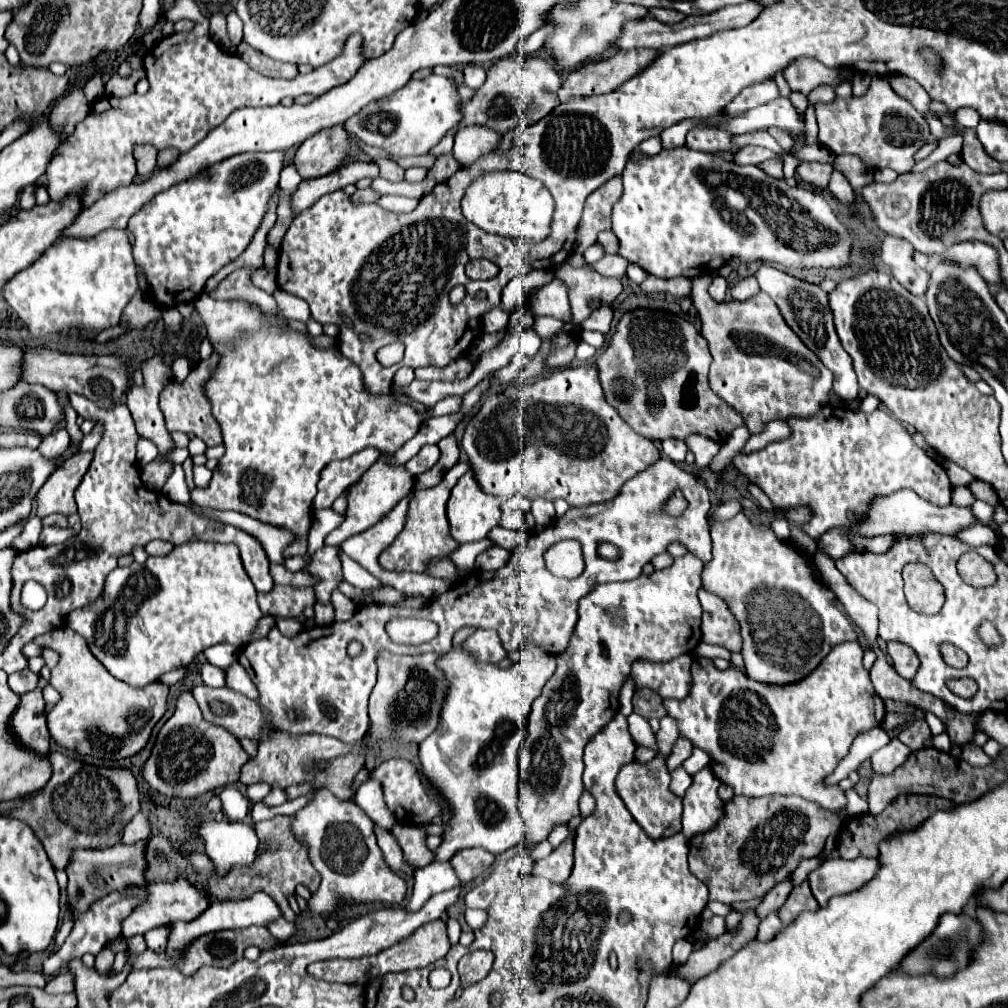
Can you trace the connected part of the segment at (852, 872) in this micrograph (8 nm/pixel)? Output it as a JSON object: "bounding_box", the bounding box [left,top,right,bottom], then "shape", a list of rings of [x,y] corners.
{"bounding_box":[808,857,878,907],"shape":[[[828,857],[818,869],[808,875],[808,883],[818,905],[824,907],[830,897],[852,893],[866,885],[876,875],[878,867],[878,859],[860,857],[854,861],[846,861],[840,857]]]}

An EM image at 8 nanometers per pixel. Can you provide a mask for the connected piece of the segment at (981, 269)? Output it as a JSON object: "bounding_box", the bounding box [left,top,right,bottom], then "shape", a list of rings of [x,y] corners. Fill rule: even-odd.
{"bounding_box":[938,243,1000,285],"shape":[[[958,243],[938,255],[938,259],[952,265],[956,263],[958,267],[974,267],[988,285],[1000,283],[998,255],[994,247],[988,247],[984,243]]]}

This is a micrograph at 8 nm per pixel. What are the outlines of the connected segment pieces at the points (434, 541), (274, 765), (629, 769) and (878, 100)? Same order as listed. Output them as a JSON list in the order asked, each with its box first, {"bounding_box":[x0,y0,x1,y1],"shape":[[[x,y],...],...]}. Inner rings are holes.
[{"bounding_box":[379,461,468,573],"shape":[[[458,461],[452,469],[448,469],[442,477],[442,481],[436,487],[414,491],[410,503],[408,503],[408,515],[402,531],[394,539],[390,547],[386,547],[379,556],[379,563],[384,569],[390,571],[414,571],[414,573],[424,573],[428,569],[428,563],[432,559],[450,559],[452,551],[458,549],[458,541],[452,539],[450,535],[450,523],[446,517],[446,503],[452,487],[456,485],[456,479],[468,471],[468,463]]]},{"bounding_box":[240,733,364,801],"shape":[[[270,733],[270,737],[264,743],[260,743],[258,755],[242,765],[240,781],[244,785],[264,781],[272,787],[288,787],[302,781],[312,781],[316,783],[316,787],[330,789],[338,799],[352,801],[354,795],[350,793],[350,785],[354,781],[354,775],[362,767],[364,743],[358,747],[344,747],[344,743],[336,739],[326,739],[324,735],[304,735],[304,739],[290,739],[288,735]]]},{"bounding_box":[616,717,682,839],"shape":[[[664,717],[660,721],[660,731],[656,733],[656,743],[658,743],[658,755],[648,761],[648,763],[630,763],[626,765],[618,779],[616,779],[616,789],[622,801],[626,803],[626,809],[632,813],[636,823],[644,829],[644,833],[650,839],[664,839],[670,835],[676,835],[680,831],[680,811],[682,811],[682,799],[676,797],[668,785],[670,785],[670,773],[666,767],[666,759],[672,753],[672,745],[676,743],[676,721],[670,717]]]},{"bounding_box":[814,77,930,173],"shape":[[[874,77],[870,91],[860,99],[836,99],[830,105],[814,107],[818,119],[818,141],[834,155],[858,155],[868,169],[890,167],[896,173],[908,173],[914,167],[914,153],[930,137],[924,117],[902,97],[898,97],[884,77]]]}]

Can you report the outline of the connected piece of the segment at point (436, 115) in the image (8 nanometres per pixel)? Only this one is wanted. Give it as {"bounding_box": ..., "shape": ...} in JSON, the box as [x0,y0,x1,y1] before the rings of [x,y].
{"bounding_box":[344,75,460,155],"shape":[[[430,75],[420,81],[410,79],[390,97],[372,101],[360,113],[346,119],[344,129],[360,141],[382,147],[392,155],[426,155],[454,127],[454,123],[460,121],[458,103],[460,97],[452,79],[440,75]]]}

